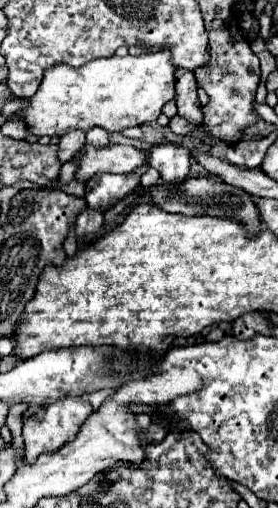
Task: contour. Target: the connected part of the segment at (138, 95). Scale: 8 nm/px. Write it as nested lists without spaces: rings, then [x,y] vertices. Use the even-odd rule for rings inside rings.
[[[158,50],[158,52],[144,52],[140,56],[108,56],[108,58],[94,58],[92,62],[84,64],[82,68],[70,68],[68,64],[58,64],[50,68],[44,74],[44,80],[38,88],[38,92],[30,98],[30,106],[18,116],[24,116],[24,122],[30,126],[30,132],[36,136],[54,136],[54,134],[66,134],[68,130],[88,130],[92,126],[100,126],[108,132],[120,132],[130,126],[150,124],[154,122],[162,106],[174,98],[174,70],[170,50]]]

